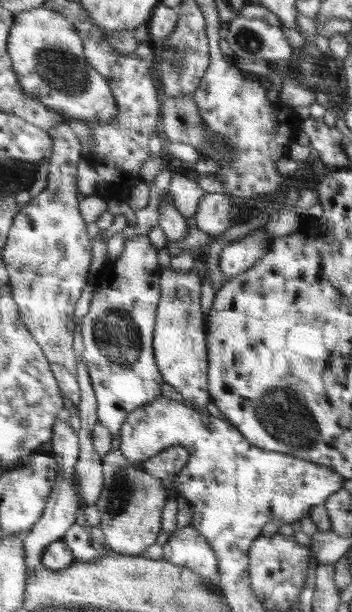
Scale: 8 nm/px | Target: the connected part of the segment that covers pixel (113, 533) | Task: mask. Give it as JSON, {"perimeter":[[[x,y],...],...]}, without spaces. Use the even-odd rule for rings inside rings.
{"perimeter":[[[118,448],[110,449],[108,455],[102,461],[104,486],[100,497],[96,501],[100,513],[99,530],[104,533],[104,539],[99,544],[103,553],[114,555],[138,556],[144,553],[144,549],[156,542],[161,528],[161,512],[167,503],[167,487],[162,485],[163,479],[152,476],[144,471],[142,463],[128,462]]]}

